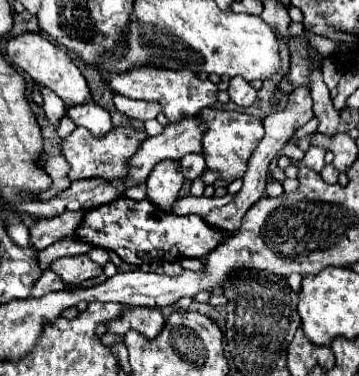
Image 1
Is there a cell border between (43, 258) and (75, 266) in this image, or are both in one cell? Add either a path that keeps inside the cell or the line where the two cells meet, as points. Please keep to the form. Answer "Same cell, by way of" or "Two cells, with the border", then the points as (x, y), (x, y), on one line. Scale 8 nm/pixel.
Two cells, with the border (50, 268), (50, 265), (54, 261), (57, 261), (58, 259), (88, 254)

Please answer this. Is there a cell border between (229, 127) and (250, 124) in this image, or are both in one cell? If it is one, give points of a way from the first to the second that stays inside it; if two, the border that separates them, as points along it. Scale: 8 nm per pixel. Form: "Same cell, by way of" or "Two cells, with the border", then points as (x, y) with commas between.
Same cell, by way of (241, 127)

